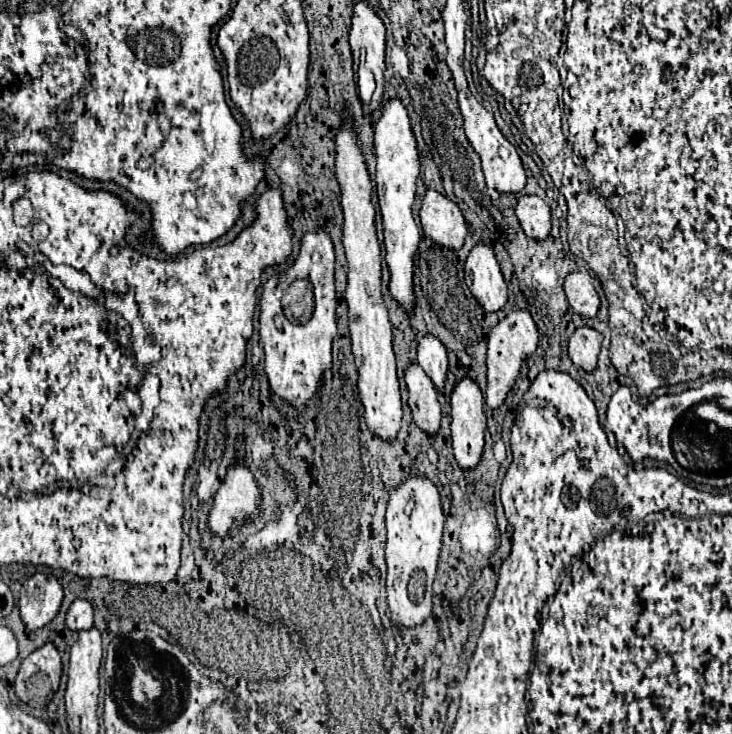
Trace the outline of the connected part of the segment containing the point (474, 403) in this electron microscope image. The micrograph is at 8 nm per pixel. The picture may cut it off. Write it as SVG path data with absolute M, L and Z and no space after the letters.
M461 379L451 395L451 435L453 455L461 469L473 469L485 445L485 413L483 395L475 381Z

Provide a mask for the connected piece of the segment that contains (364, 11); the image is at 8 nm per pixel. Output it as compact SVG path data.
M359 1L353 11L353 25L349 31L349 45L353 53L353 61L357 63L359 51L365 49L367 59L365 65L373 73L377 89L373 95L371 111L379 109L383 99L383 73L385 73L385 27L383 21L375 15L375 11L367 5L367 1Z

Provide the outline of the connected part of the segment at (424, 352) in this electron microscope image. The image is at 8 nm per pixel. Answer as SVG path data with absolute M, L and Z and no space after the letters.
M425 335L419 341L419 349L417 349L417 363L419 367L427 373L427 377L431 379L433 387L439 391L445 385L447 379L447 351L443 347L443 343L433 337L433 335Z

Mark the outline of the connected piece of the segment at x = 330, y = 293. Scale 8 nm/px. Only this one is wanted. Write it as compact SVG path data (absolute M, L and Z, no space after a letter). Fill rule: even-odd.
M319 229L313 233L305 233L301 241L301 253L291 267L293 277L285 277L285 273L273 275L261 295L261 341L265 347L265 373L269 379L271 393L281 397L287 405L295 407L299 413L307 407L307 401L315 395L319 389L319 381L325 371L331 369L331 341L337 335L337 323L335 323L335 285L333 285L333 263L335 263L335 251L333 243L329 239L327 229ZM295 279L307 279L315 287L315 311L309 323L305 325L293 325L289 321L283 321L281 331L275 327L273 317L281 315L281 295L283 289L295 281Z

